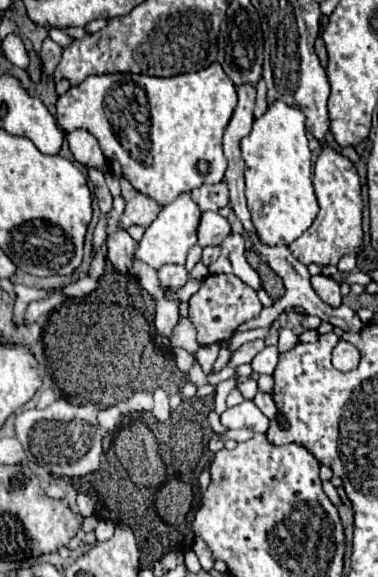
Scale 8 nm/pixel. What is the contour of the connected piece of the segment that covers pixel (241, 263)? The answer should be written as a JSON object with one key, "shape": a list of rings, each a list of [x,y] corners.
{"shape":[[[230,233],[230,237],[222,243],[220,257],[210,267],[210,273],[214,273],[214,275],[216,273],[236,275],[246,285],[250,285],[254,291],[258,291],[262,287],[258,273],[248,265],[246,257],[244,257],[244,237],[242,235],[236,235],[236,233]]]}

